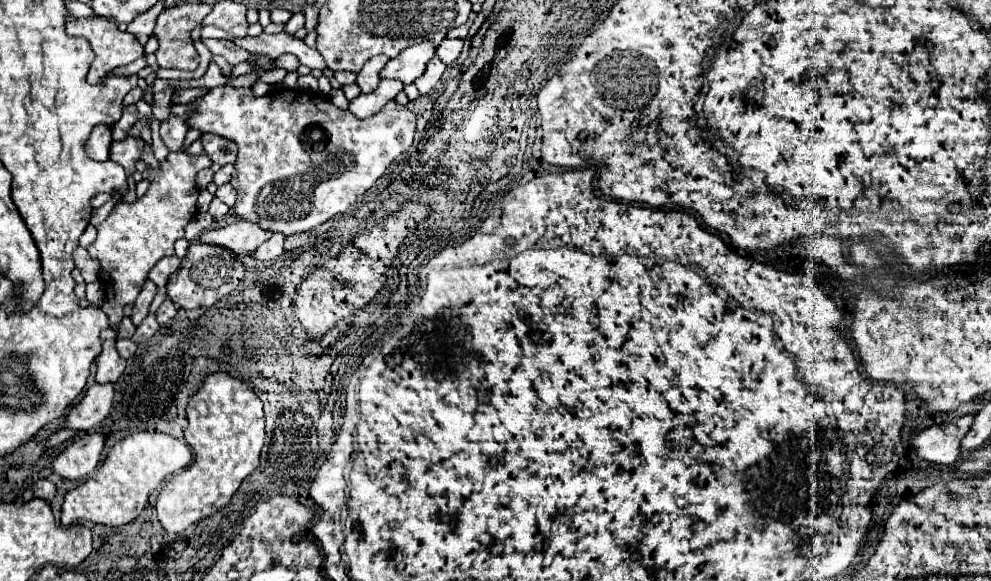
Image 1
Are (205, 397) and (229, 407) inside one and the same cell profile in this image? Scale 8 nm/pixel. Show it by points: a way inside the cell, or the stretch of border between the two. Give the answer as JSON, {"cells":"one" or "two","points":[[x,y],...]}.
{"cells":"one","points":[[210,387]]}

